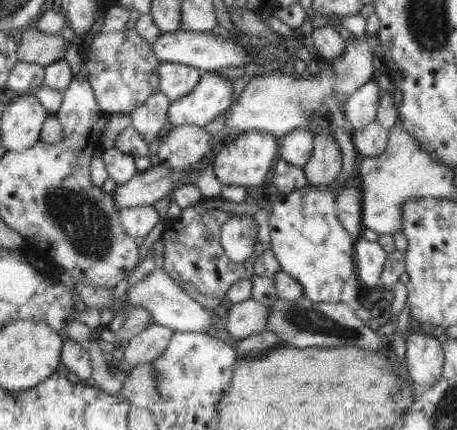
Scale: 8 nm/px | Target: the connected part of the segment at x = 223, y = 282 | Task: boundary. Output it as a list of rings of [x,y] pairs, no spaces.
[[[203,197],[191,208],[182,210],[178,220],[166,220],[162,233],[164,245],[163,269],[175,282],[176,279],[193,285],[199,293],[222,299],[230,287],[239,280],[254,274],[254,261],[270,249],[269,213],[261,206],[261,233],[257,231],[254,252],[243,263],[231,261],[220,244],[220,228],[233,218],[231,203],[222,197]]]

